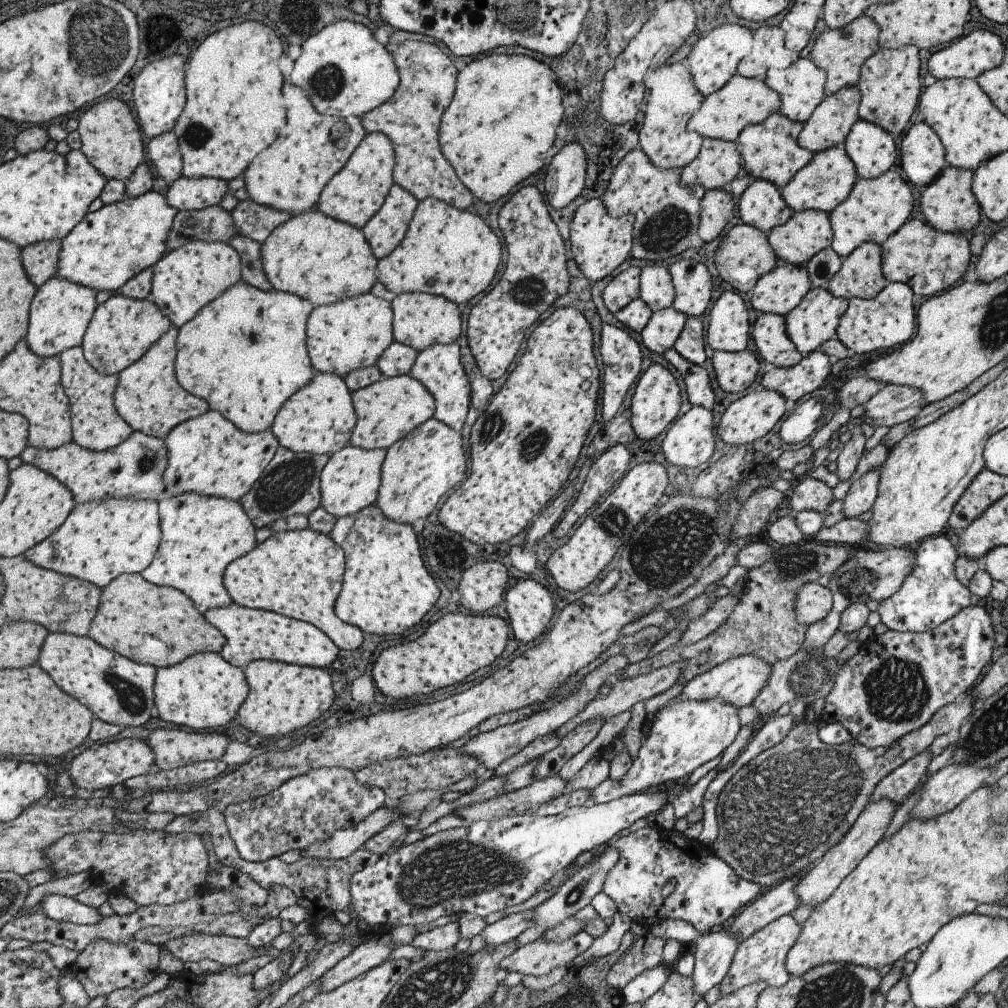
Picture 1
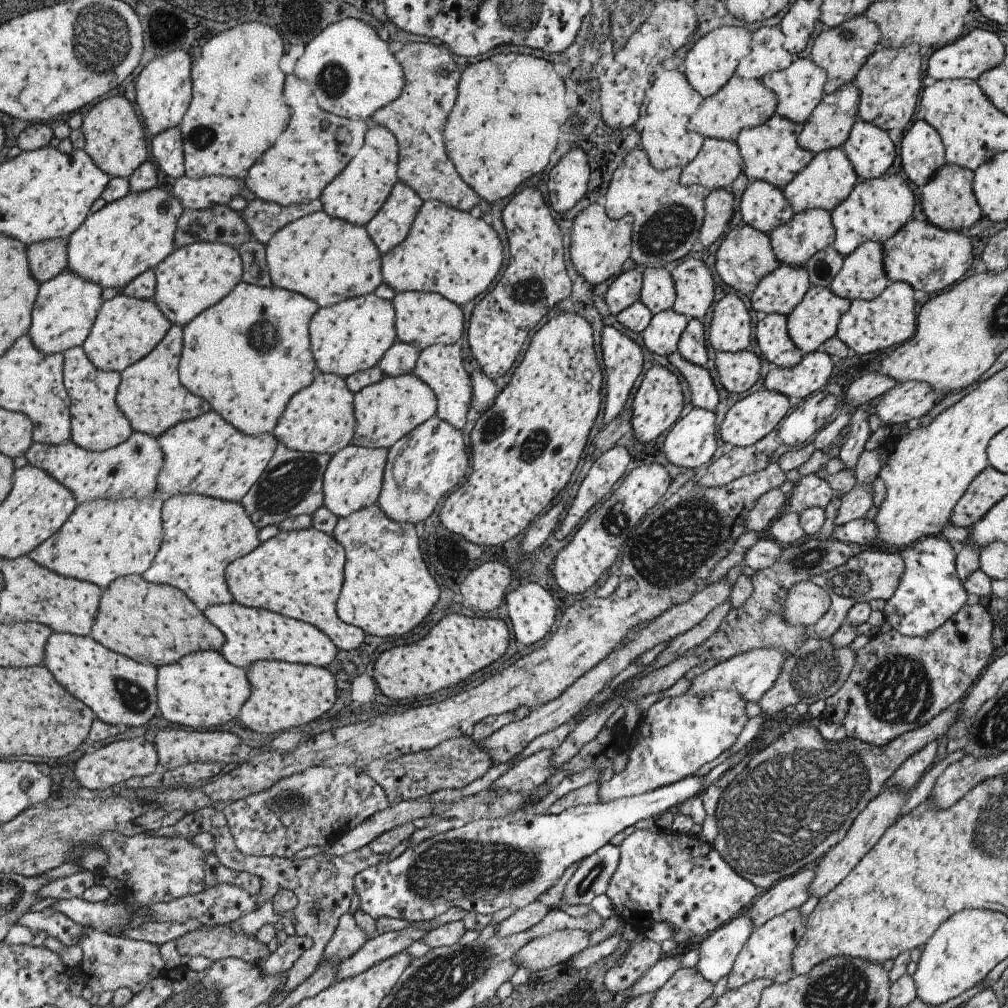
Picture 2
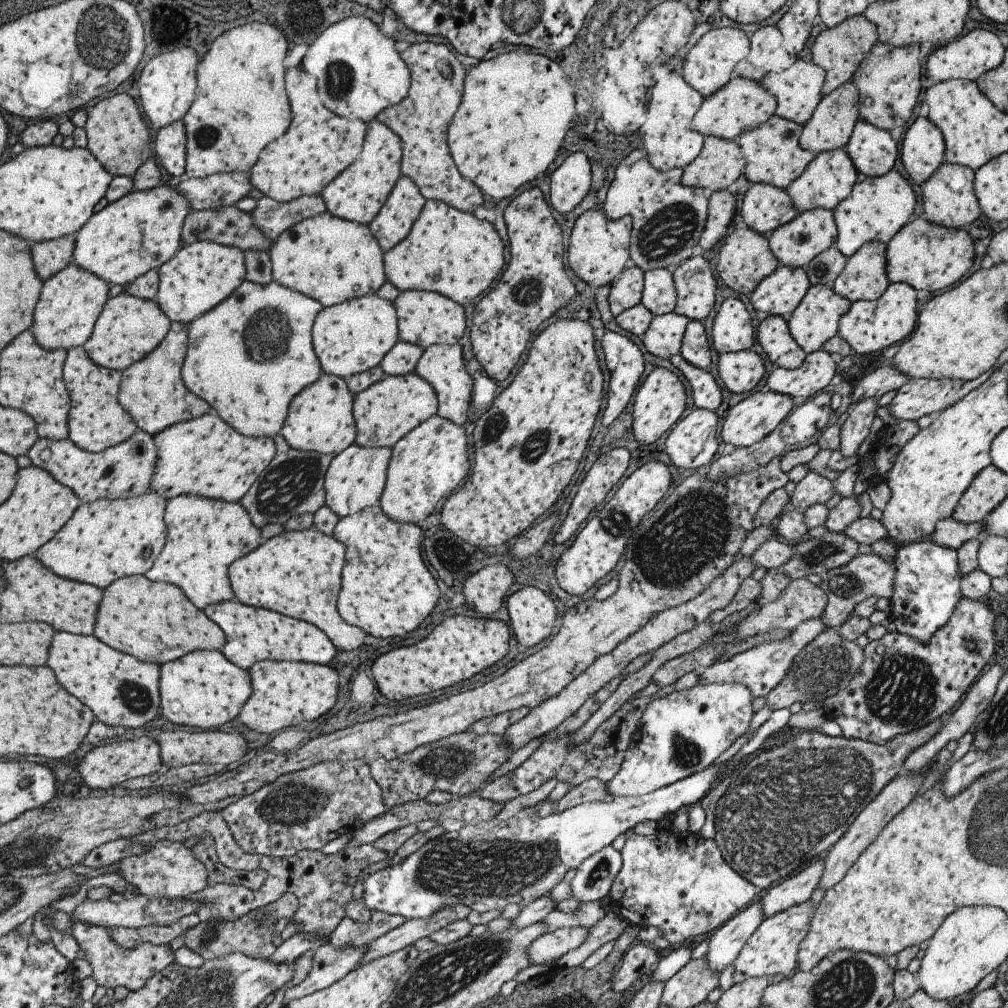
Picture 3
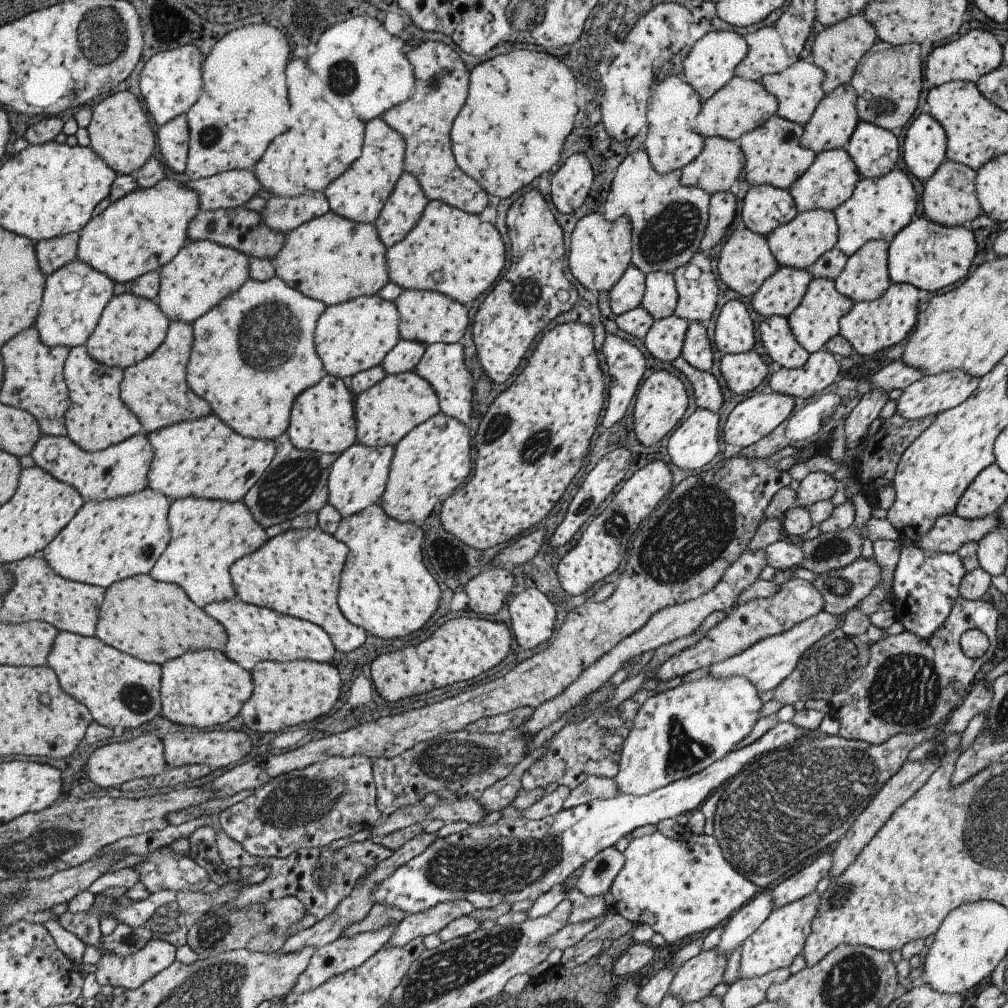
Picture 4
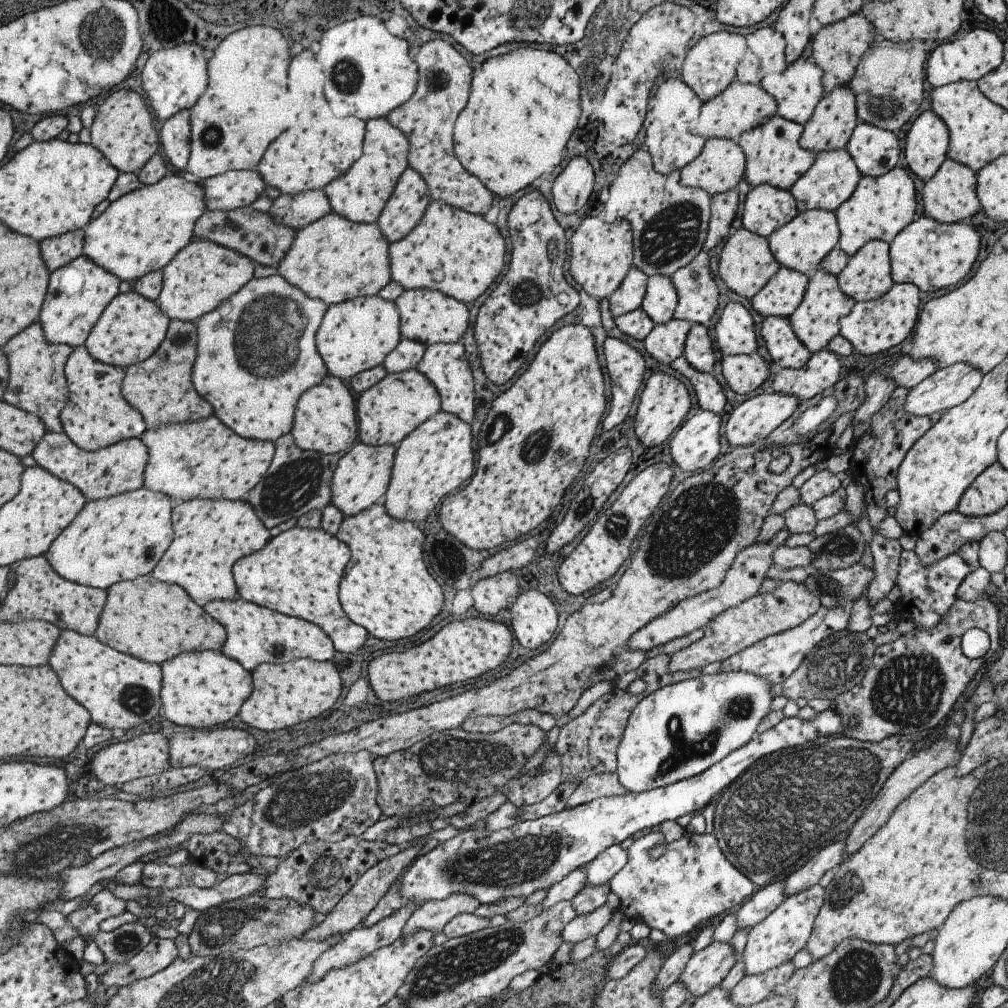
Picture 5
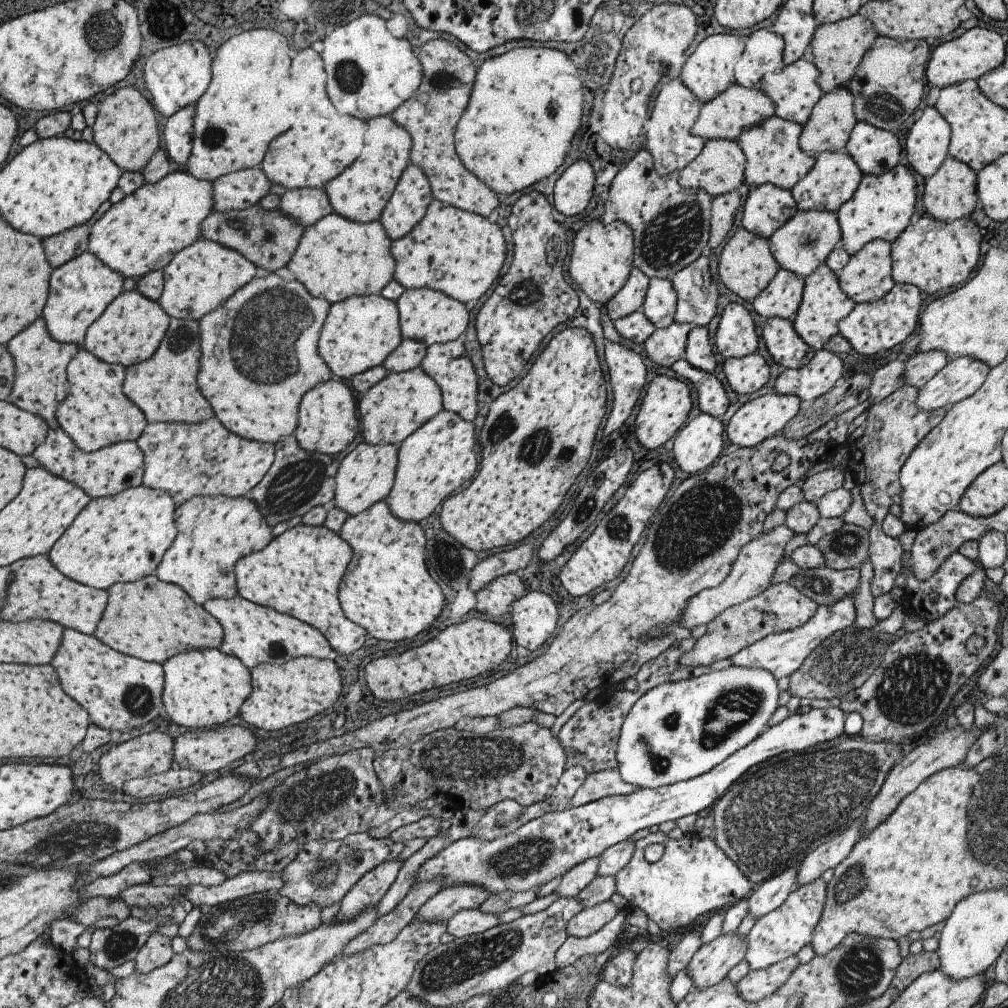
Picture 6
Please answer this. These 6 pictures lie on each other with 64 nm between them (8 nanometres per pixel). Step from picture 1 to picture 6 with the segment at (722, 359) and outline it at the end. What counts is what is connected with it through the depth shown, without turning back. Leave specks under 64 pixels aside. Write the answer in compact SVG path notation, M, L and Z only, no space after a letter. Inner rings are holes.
M758 353L728 358L722 368L732 390L742 395L760 390L770 378L770 368Z

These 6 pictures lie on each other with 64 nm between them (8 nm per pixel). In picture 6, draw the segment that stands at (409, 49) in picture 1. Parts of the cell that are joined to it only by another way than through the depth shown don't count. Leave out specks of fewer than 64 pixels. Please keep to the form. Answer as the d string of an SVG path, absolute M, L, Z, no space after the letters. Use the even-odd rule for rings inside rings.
M442 39L430 40L421 47L418 60L422 64L422 83L418 86L416 93L408 98L397 110L390 114L390 118L402 126L411 138L412 147L410 160L422 172L426 174L431 187L433 199L442 202L444 205L451 205L455 208L480 214L488 219L488 216L500 206L498 196L486 184L483 184L472 172L469 172L459 160L455 152L455 133L458 120L464 114L466 106L469 104L471 96L470 84L474 84L477 69L472 60L462 50L459 50L454 44Z

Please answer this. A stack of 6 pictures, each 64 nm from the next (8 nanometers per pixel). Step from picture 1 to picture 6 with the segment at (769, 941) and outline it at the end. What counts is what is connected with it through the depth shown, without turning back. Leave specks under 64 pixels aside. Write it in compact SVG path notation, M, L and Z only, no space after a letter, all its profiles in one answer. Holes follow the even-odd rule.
M821 877L810 884L799 886L779 908L756 921L747 936L748 947L744 954L750 971L766 970L778 962L792 958L800 952L801 948L812 942L814 930L820 921L820 914L826 902L827 884Z

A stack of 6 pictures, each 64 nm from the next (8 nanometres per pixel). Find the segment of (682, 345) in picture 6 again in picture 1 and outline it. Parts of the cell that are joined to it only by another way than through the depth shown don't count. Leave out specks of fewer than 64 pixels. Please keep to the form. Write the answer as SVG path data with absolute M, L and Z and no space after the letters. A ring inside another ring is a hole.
M673 307L652 313L644 330L640 331L642 342L646 348L658 354L674 349L687 317L684 313L674 310Z

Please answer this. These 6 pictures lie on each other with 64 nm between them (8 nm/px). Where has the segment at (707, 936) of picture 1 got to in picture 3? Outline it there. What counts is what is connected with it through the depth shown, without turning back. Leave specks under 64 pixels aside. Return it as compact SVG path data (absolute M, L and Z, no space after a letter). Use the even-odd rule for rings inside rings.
M760 900L749 904L717 929L710 938L708 953L704 960L713 971L722 972L738 956L748 937L765 919Z

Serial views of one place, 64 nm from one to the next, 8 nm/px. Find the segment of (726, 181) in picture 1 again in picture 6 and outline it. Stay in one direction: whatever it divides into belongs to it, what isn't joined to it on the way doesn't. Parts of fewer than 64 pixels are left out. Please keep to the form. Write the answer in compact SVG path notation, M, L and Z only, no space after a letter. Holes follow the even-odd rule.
M727 139L706 140L703 150L683 170L679 171L678 183L684 189L701 189L713 198L738 189L744 183L746 160L736 141Z

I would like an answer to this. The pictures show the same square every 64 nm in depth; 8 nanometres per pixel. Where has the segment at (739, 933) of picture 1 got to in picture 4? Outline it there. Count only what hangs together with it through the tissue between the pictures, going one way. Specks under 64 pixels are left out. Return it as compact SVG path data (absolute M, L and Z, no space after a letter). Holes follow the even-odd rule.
M832 848L822 852L809 865L772 886L772 896L776 907L784 906L814 892L816 885L833 867Z

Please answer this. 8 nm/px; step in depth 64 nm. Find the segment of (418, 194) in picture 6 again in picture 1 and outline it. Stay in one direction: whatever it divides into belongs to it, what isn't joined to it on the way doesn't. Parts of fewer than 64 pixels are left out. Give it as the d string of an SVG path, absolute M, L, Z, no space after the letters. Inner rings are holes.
M399 184L392 185L382 208L361 228L378 260L402 242L418 205L411 192Z

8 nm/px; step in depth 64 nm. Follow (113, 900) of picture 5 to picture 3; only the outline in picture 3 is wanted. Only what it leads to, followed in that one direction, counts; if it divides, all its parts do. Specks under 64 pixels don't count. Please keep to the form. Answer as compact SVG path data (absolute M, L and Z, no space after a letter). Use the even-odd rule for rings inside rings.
M74 916L71 918L71 935L88 954L86 960L92 964L92 978L98 986L104 986L104 988L114 989L116 986L124 986L130 991L141 989L149 978L166 969L175 960L175 952L170 949L169 944L144 943L133 949L123 949L112 942L112 934L109 934L106 928L82 922Z

